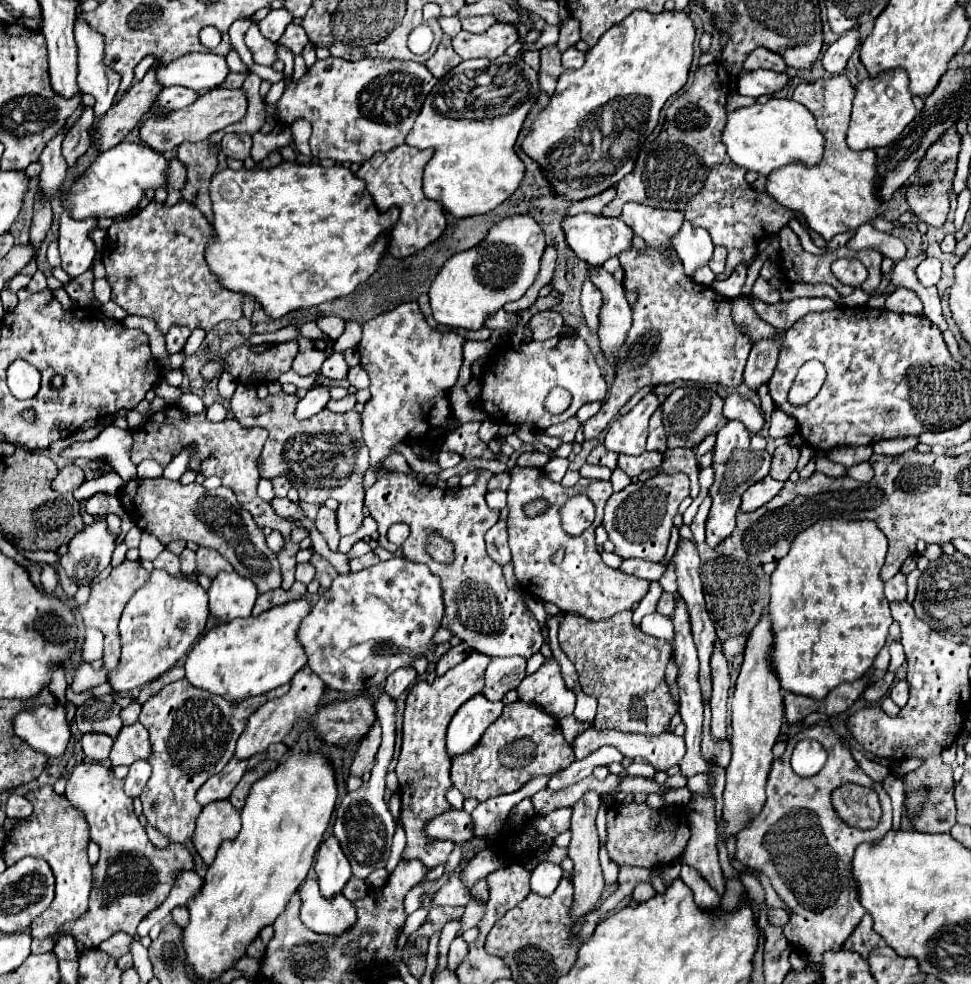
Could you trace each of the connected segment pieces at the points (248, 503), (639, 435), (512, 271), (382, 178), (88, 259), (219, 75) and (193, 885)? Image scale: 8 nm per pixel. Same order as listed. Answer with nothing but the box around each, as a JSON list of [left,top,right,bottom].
[[132,405,298,589],[604,393,658,455],[428,217,544,329],[358,145,446,257],[58,211,98,277],[158,53,230,91],[138,871,204,937]]

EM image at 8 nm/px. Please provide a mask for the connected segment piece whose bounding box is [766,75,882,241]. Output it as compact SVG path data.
M836 75L830 79L818 79L816 83L798 85L792 97L814 115L818 129L826 139L824 159L810 169L794 163L774 171L768 175L766 193L780 205L800 211L806 217L808 227L820 233L824 241L830 241L838 233L856 233L860 225L870 223L880 215L882 179L876 171L874 151L852 151L846 145L854 87L844 75Z

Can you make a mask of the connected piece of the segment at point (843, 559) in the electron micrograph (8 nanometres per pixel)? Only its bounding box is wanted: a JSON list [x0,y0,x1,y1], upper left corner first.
[768,519,892,699]

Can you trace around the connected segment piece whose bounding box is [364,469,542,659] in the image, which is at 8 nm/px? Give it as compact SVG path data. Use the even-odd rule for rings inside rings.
M476 469L478 479L470 487L438 489L430 493L432 487L416 481L416 471L388 471L366 491L366 507L370 515L378 521L378 543L380 547L396 553L396 545L388 541L386 531L394 523L406 523L410 527L410 537L400 545L406 559L416 559L430 567L434 575L440 575L444 583L444 623L456 637L468 643L472 649L490 657L520 655L530 657L540 651L542 633L536 617L522 601L522 593L506 587L502 567L488 559L484 547L484 533L498 521L500 511L492 511L486 505L486 485L492 479L492 471ZM440 533L442 539L454 545L454 559L450 563L434 561L426 551L426 541L430 535Z

